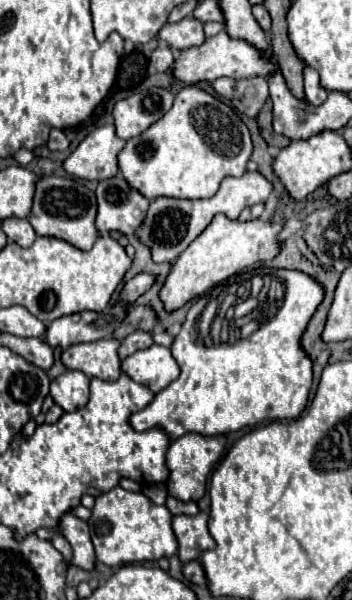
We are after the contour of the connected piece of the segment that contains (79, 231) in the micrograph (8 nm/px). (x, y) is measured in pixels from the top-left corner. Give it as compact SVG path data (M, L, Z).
M56 175L40 177L36 181L32 211L26 219L34 227L36 235L46 235L46 237L56 237L56 239L68 241L70 245L74 245L82 251L88 251L98 237L98 229L94 225L96 197L82 183L68 179L68 177L56 177Z

